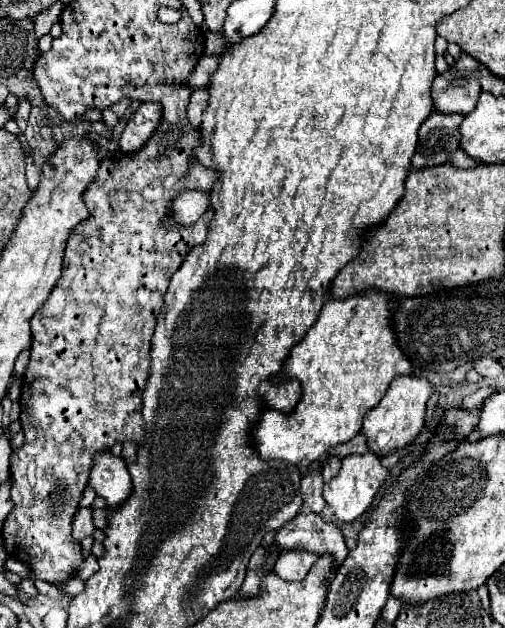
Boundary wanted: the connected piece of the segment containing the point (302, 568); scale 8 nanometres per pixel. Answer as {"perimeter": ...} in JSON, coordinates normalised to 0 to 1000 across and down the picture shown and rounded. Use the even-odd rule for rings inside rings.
{"perimeter":[[[564,877],[552,884],[541,909],[564,925],[600,925],[628,890],[632,884],[608,877]]]}

